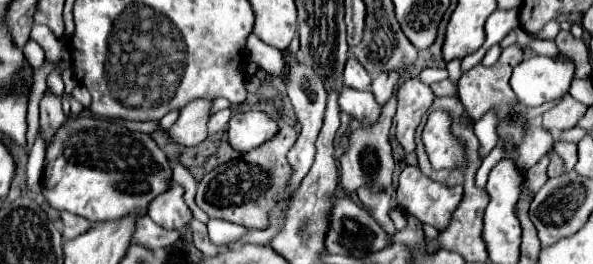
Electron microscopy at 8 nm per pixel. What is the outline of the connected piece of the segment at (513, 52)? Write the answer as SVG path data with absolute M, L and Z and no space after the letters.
M513 44L513 46L503 50L501 58L493 66L485 68L485 66L477 64L475 68L471 68L469 72L465 72L461 76L461 80L459 80L459 98L461 98L465 110L469 112L469 116L473 120L479 120L489 108L493 108L493 104L517 104L517 98L513 96L513 90L509 86L509 78L511 78L513 68L521 60L523 60L523 50L517 44Z

